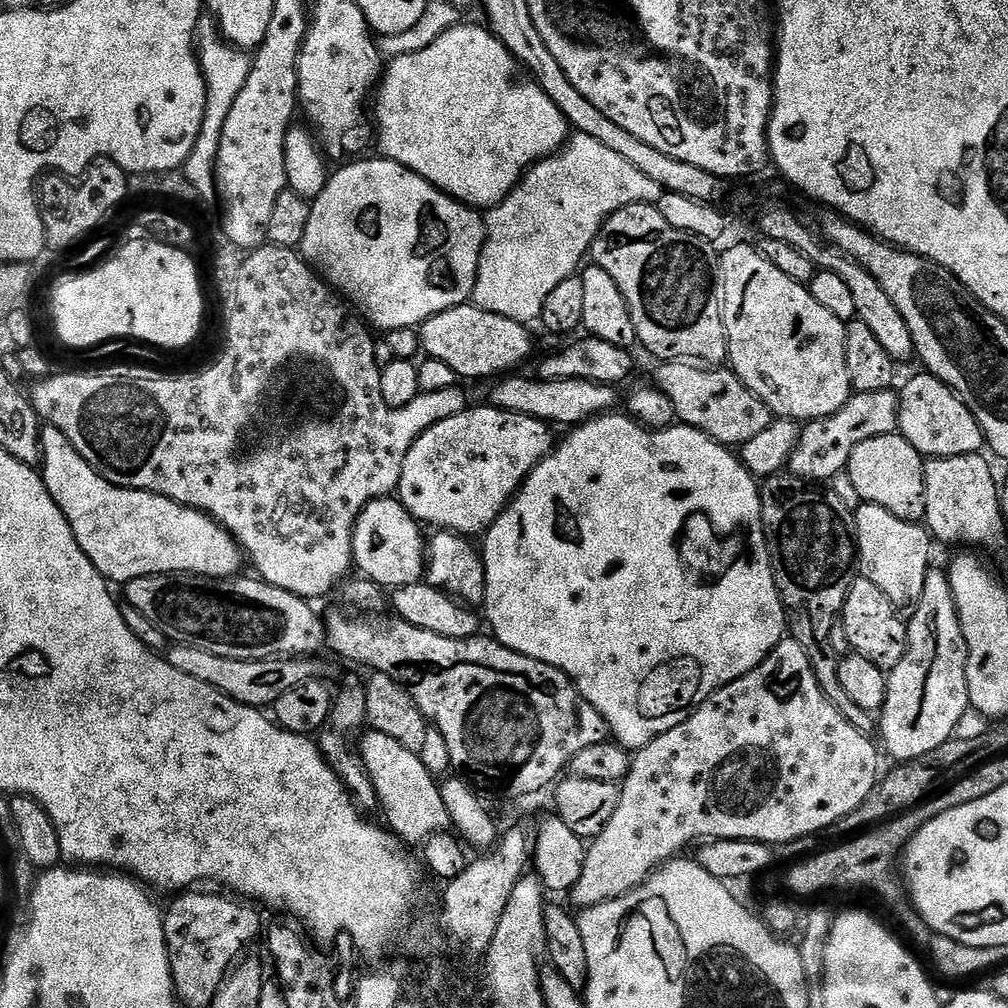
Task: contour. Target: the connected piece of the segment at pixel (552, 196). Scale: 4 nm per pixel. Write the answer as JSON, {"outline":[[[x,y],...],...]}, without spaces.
{"outline":[[[581,132],[569,135],[561,151],[532,165],[516,189],[487,213],[484,249],[478,262],[471,303],[490,314],[514,318],[514,322],[525,326],[531,325],[531,320],[539,321],[542,305],[554,286],[581,271],[584,256],[586,260],[602,225],[618,210],[631,204],[656,204],[661,195],[658,182],[646,178],[646,174],[641,174],[615,150],[609,150],[594,138],[586,138]]]}

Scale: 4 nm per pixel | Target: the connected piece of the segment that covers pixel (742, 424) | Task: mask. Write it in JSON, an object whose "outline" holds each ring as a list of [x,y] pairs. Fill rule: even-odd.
{"outline":[[[670,360],[655,365],[655,387],[670,398],[676,419],[681,424],[702,430],[711,440],[725,446],[739,446],[750,442],[773,422],[772,411],[724,366],[701,366],[696,362]]]}

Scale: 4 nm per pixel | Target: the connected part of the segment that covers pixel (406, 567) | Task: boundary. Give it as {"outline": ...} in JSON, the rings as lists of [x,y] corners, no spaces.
{"outline":[[[399,499],[371,500],[358,514],[356,524],[352,527],[352,563],[355,571],[384,590],[421,583],[426,576],[426,536],[420,531],[420,521],[410,515]]]}

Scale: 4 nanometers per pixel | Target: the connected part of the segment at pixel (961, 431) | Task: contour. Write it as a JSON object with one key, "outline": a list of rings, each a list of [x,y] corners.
{"outline":[[[921,371],[921,376],[912,376],[904,384],[904,389],[899,389],[900,398],[900,422],[898,425],[899,435],[914,446],[921,456],[925,458],[954,458],[955,456],[974,456],[985,447],[984,435],[974,418],[974,414],[963,402],[959,396],[952,391],[950,386],[946,386],[938,377],[933,376],[931,372]]]}

